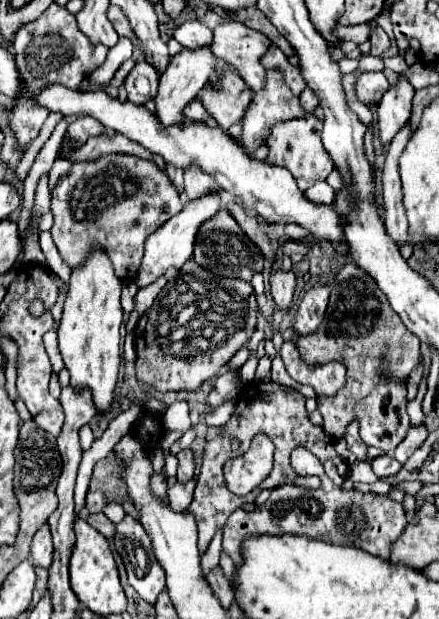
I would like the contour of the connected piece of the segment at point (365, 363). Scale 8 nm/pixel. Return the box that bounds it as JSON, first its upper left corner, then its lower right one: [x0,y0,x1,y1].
[296,262,420,438]

